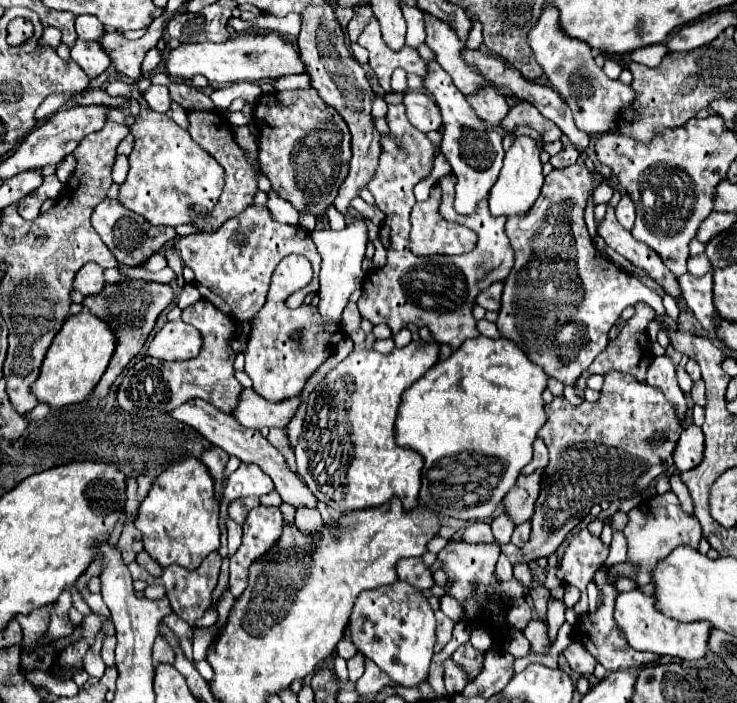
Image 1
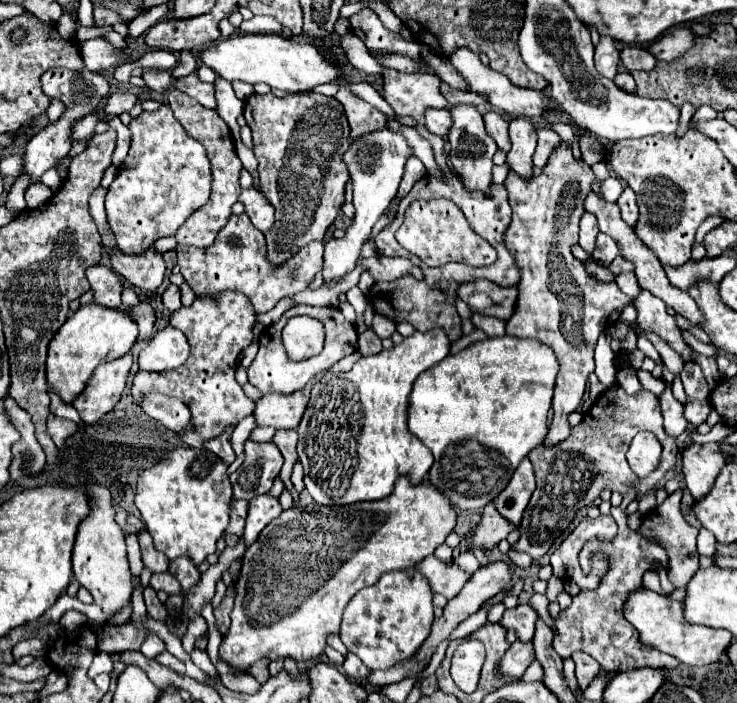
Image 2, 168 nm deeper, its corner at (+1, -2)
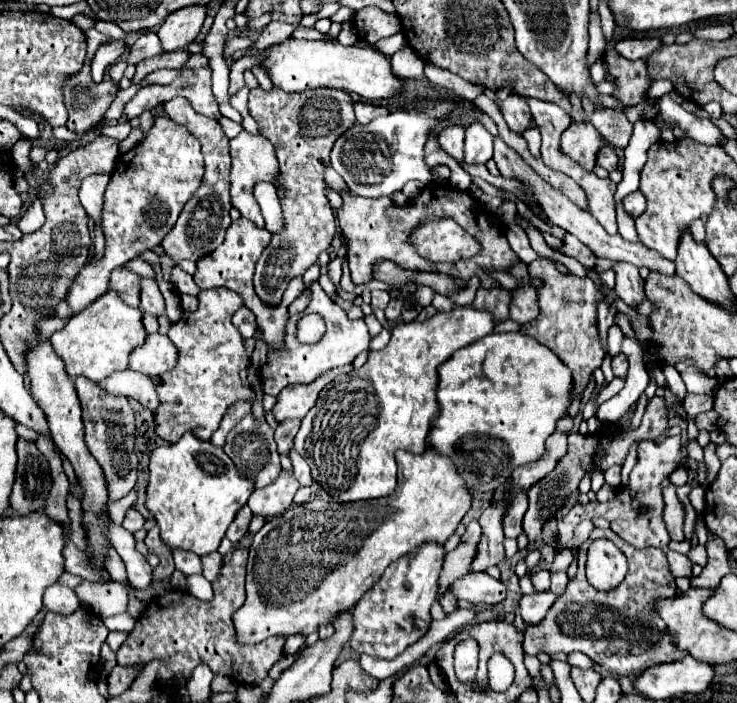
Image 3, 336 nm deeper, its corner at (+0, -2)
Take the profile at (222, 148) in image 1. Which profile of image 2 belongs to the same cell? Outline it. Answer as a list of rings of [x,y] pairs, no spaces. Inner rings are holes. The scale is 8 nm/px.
[[[170,90],[168,92],[168,106],[172,108],[174,116],[180,120],[180,124],[184,126],[184,130],[198,140],[208,154],[210,160],[210,170],[212,170],[212,190],[210,190],[210,200],[198,208],[184,224],[182,228],[176,230],[174,238],[178,240],[178,244],[190,244],[190,246],[198,246],[198,248],[208,248],[214,244],[216,234],[220,232],[220,228],[228,222],[230,218],[230,208],[232,204],[238,200],[238,192],[240,192],[240,182],[238,182],[238,174],[242,170],[242,162],[238,160],[236,152],[234,152],[234,142],[228,134],[228,130],[220,130],[220,116],[216,110],[208,110],[202,104],[194,102],[190,96],[178,92],[178,90]]]

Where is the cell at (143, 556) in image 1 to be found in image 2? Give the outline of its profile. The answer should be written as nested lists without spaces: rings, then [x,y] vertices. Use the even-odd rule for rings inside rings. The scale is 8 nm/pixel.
[[[142,530],[138,532],[138,542],[140,542],[140,550],[142,550],[142,560],[144,560],[144,566],[148,566],[152,572],[166,572],[168,570],[168,564],[170,560],[158,552],[152,544],[152,536]]]

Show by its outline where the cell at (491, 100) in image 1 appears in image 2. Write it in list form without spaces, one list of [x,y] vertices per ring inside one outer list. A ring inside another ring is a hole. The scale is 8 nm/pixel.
[[[486,112],[484,114],[484,122],[486,122],[486,130],[488,134],[494,138],[494,142],[498,144],[498,150],[502,152],[510,152],[510,138],[508,138],[508,122],[502,120],[502,116],[498,116],[496,112]]]

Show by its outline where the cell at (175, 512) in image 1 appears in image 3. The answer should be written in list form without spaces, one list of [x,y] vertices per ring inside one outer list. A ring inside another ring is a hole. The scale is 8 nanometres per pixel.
[[[187,432],[177,444],[165,444],[153,450],[145,508],[161,528],[165,546],[205,556],[219,548],[221,538],[239,508],[247,504],[251,492],[253,482],[239,476],[235,464],[221,448]]]

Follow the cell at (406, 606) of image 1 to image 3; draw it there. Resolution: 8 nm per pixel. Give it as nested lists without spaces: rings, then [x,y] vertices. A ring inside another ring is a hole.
[[[423,544],[423,548],[415,548],[415,552],[395,560],[395,564],[387,568],[387,572],[375,582],[375,588],[363,594],[359,604],[353,608],[353,634],[349,640],[351,650],[373,658],[393,660],[429,630],[429,610],[439,596],[437,580],[443,568],[443,556],[443,546]]]

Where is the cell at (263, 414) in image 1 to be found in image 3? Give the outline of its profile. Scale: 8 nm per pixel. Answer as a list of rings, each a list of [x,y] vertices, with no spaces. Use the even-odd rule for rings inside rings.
[[[351,366],[333,368],[333,370],[325,372],[323,376],[319,376],[317,380],[313,380],[309,384],[303,384],[303,386],[287,386],[287,388],[283,388],[283,392],[279,392],[277,402],[275,402],[273,410],[271,410],[275,420],[277,422],[291,420],[291,418],[299,418],[301,420],[313,408],[313,404],[317,402],[319,392],[329,382],[333,382],[341,372],[351,372]]]

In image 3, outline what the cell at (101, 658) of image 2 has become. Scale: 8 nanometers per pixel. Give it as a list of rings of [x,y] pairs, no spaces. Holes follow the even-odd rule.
[[[124,612],[123,614],[116,614],[115,616],[104,618],[103,622],[110,631],[129,633],[135,627],[136,619],[128,612]]]

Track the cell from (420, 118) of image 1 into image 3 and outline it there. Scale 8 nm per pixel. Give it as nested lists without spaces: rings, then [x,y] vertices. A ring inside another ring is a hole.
[[[449,124],[439,132],[439,144],[443,150],[453,156],[457,162],[463,160],[463,138],[465,138],[465,128],[461,124]]]

